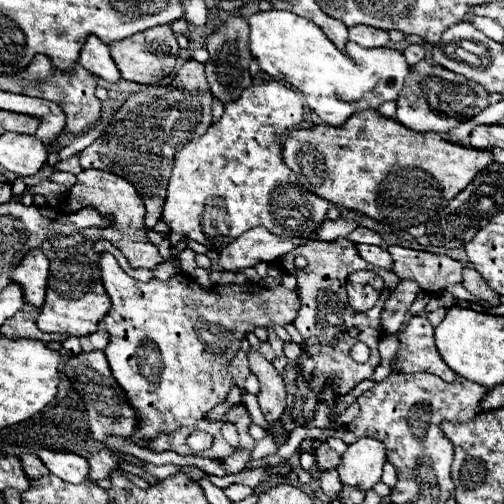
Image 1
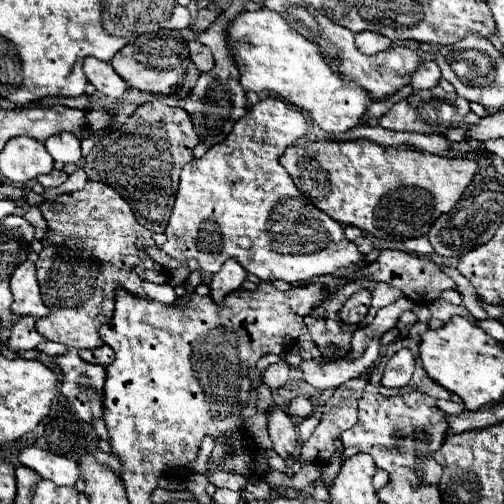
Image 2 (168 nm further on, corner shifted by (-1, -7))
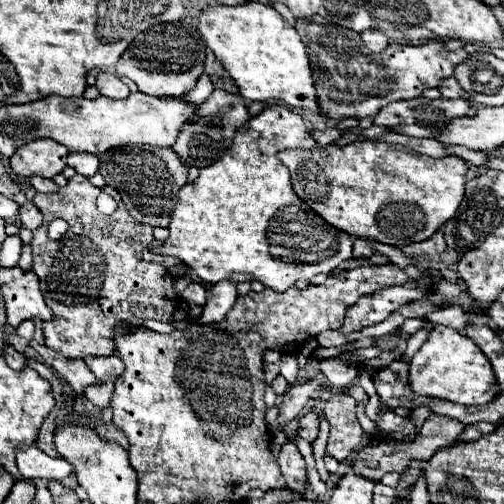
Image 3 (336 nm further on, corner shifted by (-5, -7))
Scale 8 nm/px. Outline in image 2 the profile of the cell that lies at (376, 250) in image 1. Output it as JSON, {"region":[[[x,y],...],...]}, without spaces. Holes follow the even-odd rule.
{"region":[[[275,97],[255,103],[247,115],[235,123],[225,141],[213,145],[203,157],[195,157],[187,165],[187,173],[181,173],[175,205],[165,229],[167,241],[161,249],[177,261],[195,257],[199,267],[207,273],[217,273],[223,265],[223,257],[235,257],[249,273],[257,275],[261,281],[279,279],[293,283],[311,279],[315,275],[341,271],[351,273],[351,269],[355,271],[365,267],[365,255],[357,251],[355,243],[343,237],[341,225],[321,209],[313,207],[313,203],[301,195],[287,171],[279,165],[283,151],[303,135],[307,135],[307,121],[301,111]]]}

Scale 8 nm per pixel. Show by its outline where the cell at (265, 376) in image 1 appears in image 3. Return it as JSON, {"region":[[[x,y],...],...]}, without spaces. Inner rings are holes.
{"region":[[[287,441],[281,447],[279,465],[281,465],[281,473],[287,481],[287,489],[303,495],[307,491],[307,473],[305,473],[305,461],[303,461],[301,453],[297,451],[297,445]]]}

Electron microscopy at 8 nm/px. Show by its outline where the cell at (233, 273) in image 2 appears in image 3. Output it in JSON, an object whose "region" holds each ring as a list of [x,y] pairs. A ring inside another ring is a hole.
{"region":[[[221,281],[221,283],[213,285],[211,289],[207,289],[207,303],[199,317],[199,323],[203,323],[203,325],[219,323],[221,319],[225,319],[227,311],[233,307],[235,299],[237,299],[235,283]]]}

